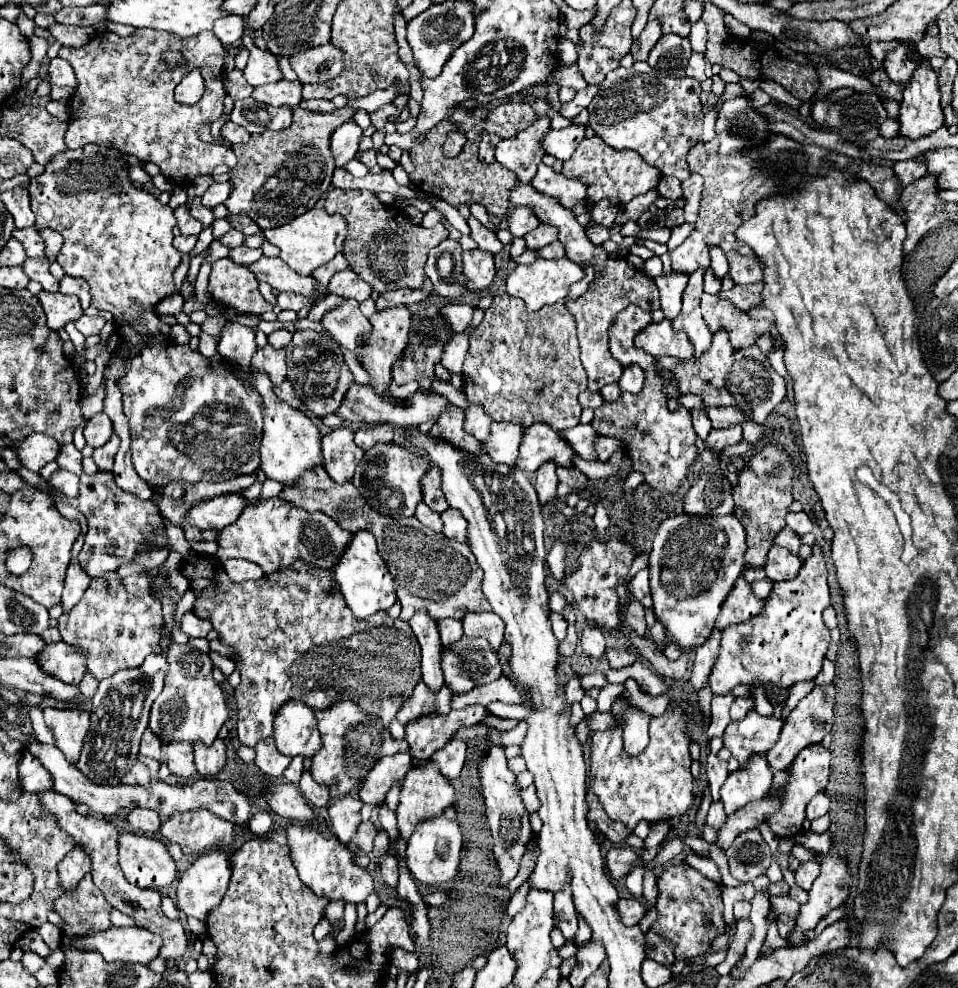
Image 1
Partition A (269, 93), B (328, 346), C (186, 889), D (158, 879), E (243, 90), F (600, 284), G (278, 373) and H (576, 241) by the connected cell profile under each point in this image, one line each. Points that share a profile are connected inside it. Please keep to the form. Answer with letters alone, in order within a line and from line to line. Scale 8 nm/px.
A
B
C
D
E
F H
G

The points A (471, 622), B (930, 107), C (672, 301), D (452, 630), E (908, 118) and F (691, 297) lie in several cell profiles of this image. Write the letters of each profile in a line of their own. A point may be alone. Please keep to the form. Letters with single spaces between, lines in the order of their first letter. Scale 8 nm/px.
A
B E
C
D
F

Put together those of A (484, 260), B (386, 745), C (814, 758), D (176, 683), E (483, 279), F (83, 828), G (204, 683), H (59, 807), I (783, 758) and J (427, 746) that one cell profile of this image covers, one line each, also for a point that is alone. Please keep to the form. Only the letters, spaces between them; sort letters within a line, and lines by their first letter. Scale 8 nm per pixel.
A E
B
C
D G
F H
I
J

